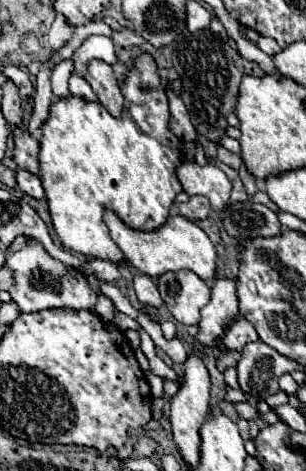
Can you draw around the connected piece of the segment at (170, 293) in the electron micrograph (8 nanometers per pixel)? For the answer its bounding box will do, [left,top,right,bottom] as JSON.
[158,269,210,325]

